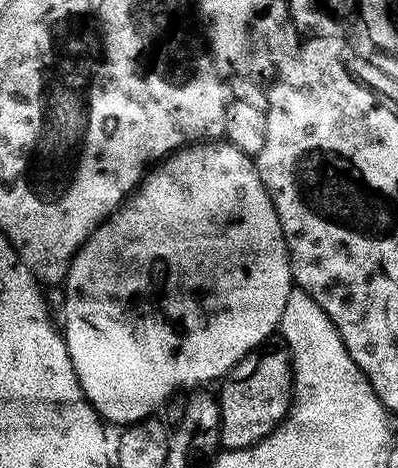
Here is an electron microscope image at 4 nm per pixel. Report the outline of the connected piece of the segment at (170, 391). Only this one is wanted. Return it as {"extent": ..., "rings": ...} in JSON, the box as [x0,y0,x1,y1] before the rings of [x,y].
{"extent":[62,142,294,426],"rings":[[[197,142],[189,144],[167,156],[159,161],[145,175],[144,179],[140,181],[135,192],[129,195],[128,199],[104,221],[89,236],[88,241],[77,250],[76,256],[73,258],[71,264],[68,265],[68,275],[63,281],[62,289],[64,288],[64,324],[62,320],[62,331],[64,333],[64,345],[68,347],[70,354],[70,362],[72,369],[76,371],[76,381],[79,382],[80,388],[84,391],[84,398],[96,410],[97,416],[101,421],[107,422],[109,425],[120,424],[119,426],[127,426],[129,424],[137,424],[139,420],[149,419],[153,415],[152,412],[155,408],[160,408],[168,399],[171,398],[175,392],[180,392],[183,388],[187,390],[196,390],[201,386],[208,386],[211,380],[215,382],[223,381],[224,377],[235,364],[242,358],[246,358],[246,354],[250,354],[255,348],[261,347],[265,343],[264,340],[276,327],[280,324],[280,319],[284,316],[284,311],[288,308],[288,299],[291,298],[292,292],[294,293],[294,281],[292,279],[292,268],[288,265],[288,248],[284,245],[284,235],[282,234],[282,226],[278,222],[278,214],[274,210],[274,206],[270,202],[270,198],[266,194],[266,190],[260,181],[260,175],[256,172],[256,165],[253,157],[244,153],[229,142]]]}

